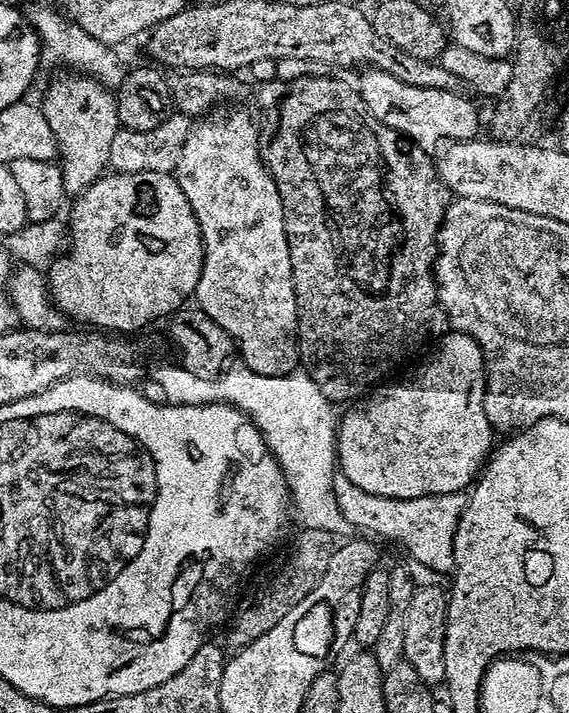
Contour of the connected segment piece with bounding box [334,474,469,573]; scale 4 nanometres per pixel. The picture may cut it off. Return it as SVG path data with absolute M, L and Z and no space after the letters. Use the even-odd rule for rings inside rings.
M340 474L334 482L334 494L342 514L346 514L361 533L396 540L422 567L432 572L451 573L455 569L454 540L468 505L467 491L434 494L426 498L382 498L378 494L366 494L362 486L354 486L350 478Z

